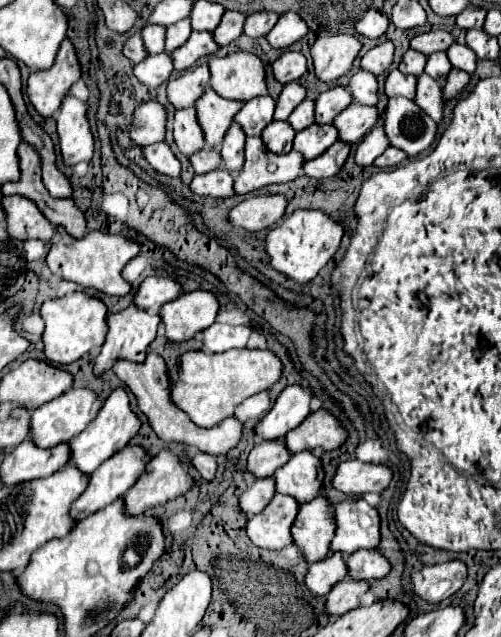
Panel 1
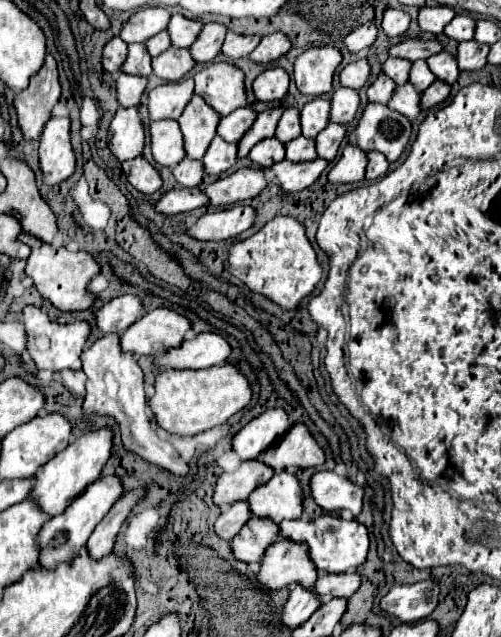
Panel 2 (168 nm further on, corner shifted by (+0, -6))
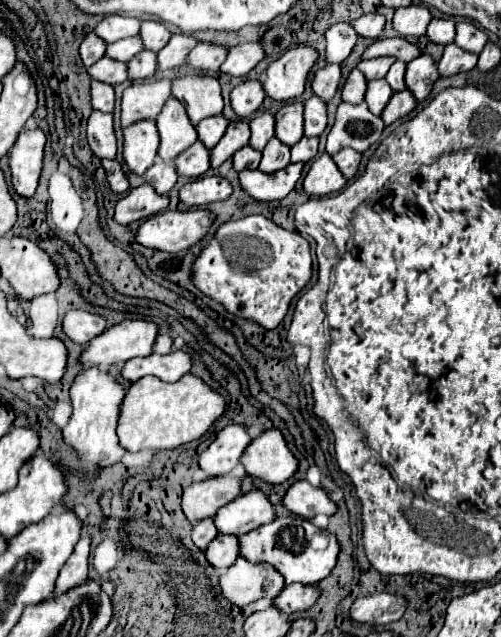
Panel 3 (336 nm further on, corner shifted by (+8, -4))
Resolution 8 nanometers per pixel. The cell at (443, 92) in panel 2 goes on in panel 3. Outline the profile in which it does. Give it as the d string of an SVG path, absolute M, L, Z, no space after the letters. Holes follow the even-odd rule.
M409 90L395 92L395 94L391 96L391 102L387 104L387 108L383 110L381 118L383 118L385 124L391 124L391 122L395 122L395 120L407 116L411 110L415 110L417 104L419 104L419 102L413 100L413 94L411 94Z

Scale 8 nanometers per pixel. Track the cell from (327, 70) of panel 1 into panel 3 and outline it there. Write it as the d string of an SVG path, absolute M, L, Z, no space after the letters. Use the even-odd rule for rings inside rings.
M309 46L289 48L277 58L263 80L263 88L273 100L293 100L305 92L311 68L317 64L319 52Z

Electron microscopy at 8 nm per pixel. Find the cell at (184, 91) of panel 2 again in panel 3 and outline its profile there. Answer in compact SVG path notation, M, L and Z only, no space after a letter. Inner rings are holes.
M151 80L131 84L121 100L121 124L129 126L137 120L155 118L165 100L171 98L171 80Z

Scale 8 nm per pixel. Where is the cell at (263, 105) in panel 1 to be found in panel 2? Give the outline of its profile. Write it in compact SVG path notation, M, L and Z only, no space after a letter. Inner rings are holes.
M237 108L233 114L221 118L217 132L225 142L237 142L237 138L241 138L245 130L249 130L249 122L253 122L253 118L255 118L253 110Z

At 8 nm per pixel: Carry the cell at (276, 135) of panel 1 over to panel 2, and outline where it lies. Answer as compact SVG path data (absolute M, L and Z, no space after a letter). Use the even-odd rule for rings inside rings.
M269 138L265 142L257 142L257 146L253 146L253 150L249 152L249 158L255 166L271 168L273 164L277 164L285 158L285 146L281 142L277 142L275 138Z

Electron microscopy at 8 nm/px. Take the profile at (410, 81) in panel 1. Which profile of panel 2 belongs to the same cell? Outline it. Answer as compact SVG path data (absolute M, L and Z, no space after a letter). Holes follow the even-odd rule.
M379 74L377 80L367 88L369 102L379 102L379 104L389 102L389 94L393 94L393 86L395 82L391 78L385 78L383 74Z

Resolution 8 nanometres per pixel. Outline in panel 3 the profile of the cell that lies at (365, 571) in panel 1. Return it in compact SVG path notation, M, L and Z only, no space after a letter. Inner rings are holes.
M289 584L275 598L275 606L285 614L301 614L309 604L317 602L317 596L321 596L321 592L317 592L317 584Z

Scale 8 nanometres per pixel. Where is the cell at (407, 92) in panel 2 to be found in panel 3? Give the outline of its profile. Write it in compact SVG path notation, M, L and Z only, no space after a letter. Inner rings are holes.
M371 80L365 102L369 104L369 110L379 116L385 110L385 104L389 104L391 96L393 96L393 90L385 80Z

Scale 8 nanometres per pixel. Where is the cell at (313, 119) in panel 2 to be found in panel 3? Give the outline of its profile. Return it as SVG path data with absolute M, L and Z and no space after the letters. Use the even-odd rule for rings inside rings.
M291 102L287 106L283 106L277 114L275 114L275 136L287 144L293 146L297 144L297 140L303 138L303 116L301 116L301 102Z

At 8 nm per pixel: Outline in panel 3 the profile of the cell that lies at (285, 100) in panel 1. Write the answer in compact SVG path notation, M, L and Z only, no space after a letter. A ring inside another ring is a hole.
M249 120L231 122L225 136L219 140L219 144L211 150L211 168L221 166L225 160L233 156L239 148L249 144Z

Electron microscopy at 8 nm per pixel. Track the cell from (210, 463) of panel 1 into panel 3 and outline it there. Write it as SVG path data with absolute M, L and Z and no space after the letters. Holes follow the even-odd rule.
M89 366L75 376L75 382L71 386L73 416L63 428L63 438L79 452L81 466L89 472L89 476L95 476L97 466L111 466L127 454L117 440L117 416L121 412L123 396L123 384L119 384L109 372L103 372L97 366Z

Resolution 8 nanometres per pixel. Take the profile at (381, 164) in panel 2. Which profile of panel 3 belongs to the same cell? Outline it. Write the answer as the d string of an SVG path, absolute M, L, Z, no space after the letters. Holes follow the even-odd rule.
M343 148L339 154L333 156L335 164L339 166L339 170L343 172L345 178L355 178L359 172L359 164L361 164L361 154L351 150L351 148Z

